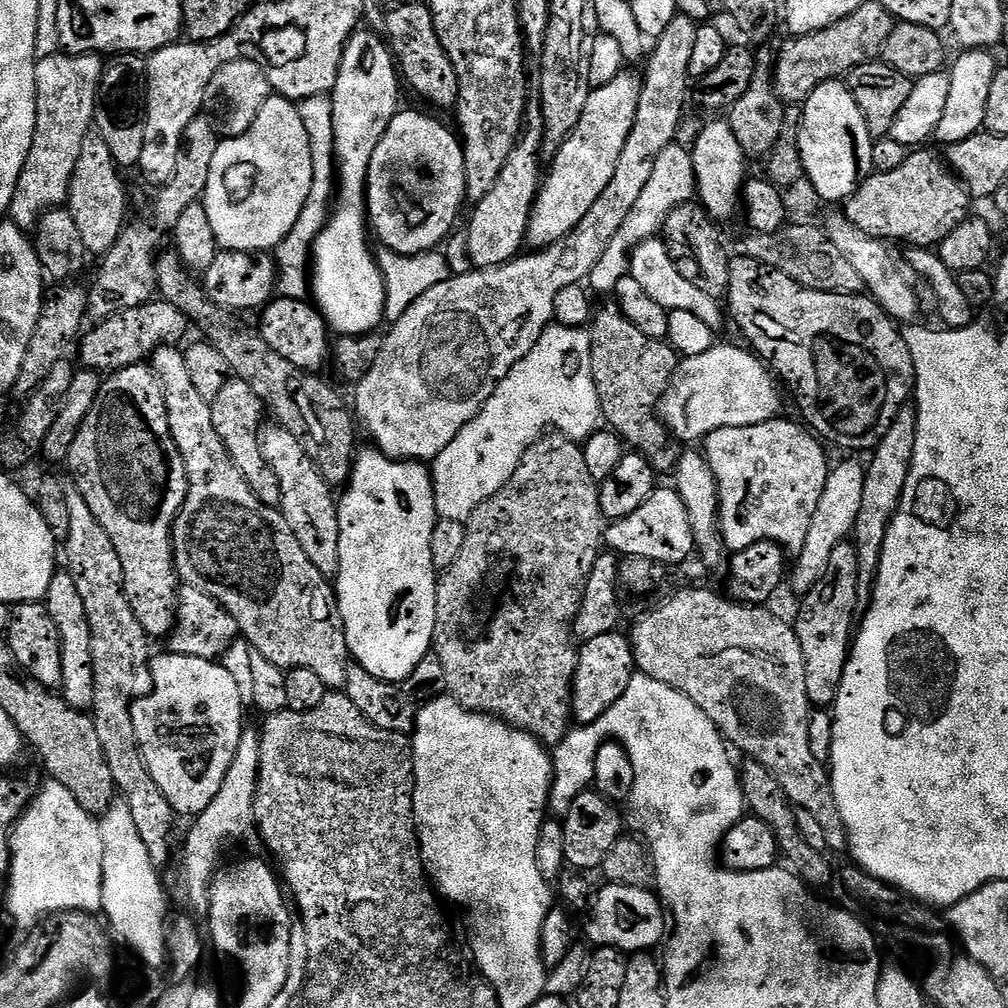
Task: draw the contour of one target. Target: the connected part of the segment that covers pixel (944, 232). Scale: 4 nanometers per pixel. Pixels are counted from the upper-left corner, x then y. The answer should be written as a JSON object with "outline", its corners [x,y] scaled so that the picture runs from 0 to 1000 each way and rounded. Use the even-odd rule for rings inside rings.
{"outline":[[[921,149],[906,150],[899,157],[899,161],[895,161],[895,165],[891,165],[891,169],[866,170],[865,174],[853,184],[852,188],[839,200],[840,221],[869,238],[878,240],[890,238],[891,241],[897,242],[896,244],[925,248],[932,244],[951,222],[961,217],[962,195],[959,187],[952,182],[947,171],[935,158],[934,152],[932,155],[929,151],[917,150]]]}

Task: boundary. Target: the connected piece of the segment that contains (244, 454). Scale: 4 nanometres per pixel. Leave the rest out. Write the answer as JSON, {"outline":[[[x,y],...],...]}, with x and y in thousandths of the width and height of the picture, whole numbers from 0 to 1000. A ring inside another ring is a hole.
{"outline":[[[227,375],[224,383],[220,383],[219,389],[216,390],[216,395],[212,395],[208,400],[212,427],[216,427],[216,435],[220,435],[232,462],[236,462],[236,466],[240,466],[240,474],[244,474],[248,486],[252,486],[252,490],[256,490],[256,494],[260,498],[264,498],[264,502],[277,504],[278,479],[270,463],[262,456],[260,426],[264,421],[262,418],[264,406],[256,395],[256,391],[252,391],[252,387],[248,387],[248,383],[244,383],[244,379]]]}

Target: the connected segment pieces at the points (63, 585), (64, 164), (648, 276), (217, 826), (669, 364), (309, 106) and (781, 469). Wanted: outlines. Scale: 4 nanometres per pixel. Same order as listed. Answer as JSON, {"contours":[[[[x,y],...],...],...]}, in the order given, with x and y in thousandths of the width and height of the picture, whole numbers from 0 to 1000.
{"contours":[[[[66,565],[57,566],[53,571],[48,582],[46,598],[50,613],[54,613],[54,621],[58,621],[62,641],[62,677],[59,686],[69,700],[80,704],[90,703],[93,696],[93,649],[89,645],[89,617],[85,613],[85,600],[81,597],[81,589],[77,589],[77,580]]],[[[57,54],[47,56],[44,60],[36,61],[36,124],[34,125],[34,141],[30,145],[30,153],[26,157],[26,165],[22,165],[22,173],[18,177],[18,185],[14,188],[12,205],[10,207],[11,221],[17,222],[19,226],[25,228],[35,227],[41,216],[52,206],[59,206],[66,203],[67,189],[69,181],[73,177],[73,165],[77,165],[77,153],[81,153],[81,141],[92,130],[93,120],[95,118],[95,91],[99,88],[99,76],[103,74],[105,66],[104,61],[98,55],[88,54],[86,56],[68,56],[66,54]]],[[[658,237],[639,238],[625,251],[625,273],[633,276],[641,292],[645,292],[645,296],[649,296],[653,304],[662,306],[664,310],[681,308],[688,312],[688,315],[693,315],[694,318],[700,319],[700,323],[704,323],[707,331],[714,331],[717,327],[720,310],[715,299],[704,296],[704,292],[692,288],[689,277],[679,273],[676,263],[672,262],[671,257],[667,255]]],[[[243,721],[238,729],[236,744],[232,748],[232,756],[228,756],[228,764],[224,764],[224,772],[220,772],[220,780],[216,788],[200,804],[198,809],[189,814],[190,822],[187,825],[187,834],[183,837],[183,854],[179,857],[179,869],[183,872],[183,885],[192,900],[198,903],[206,900],[206,884],[210,882],[210,873],[219,860],[218,848],[229,833],[251,824],[254,809],[254,781],[258,772],[258,732],[259,727]]],[[[610,300],[590,307],[587,331],[587,370],[602,424],[628,445],[634,440],[663,440],[668,434],[653,416],[655,397],[671,372],[673,350],[666,341],[641,335]]],[[[313,95],[297,100],[300,125],[304,125],[304,137],[308,137],[308,192],[304,196],[304,204],[300,204],[300,212],[296,212],[296,220],[292,220],[292,228],[272,247],[275,276],[274,290],[289,298],[300,298],[308,290],[308,255],[318,228],[325,220],[331,205],[331,133],[329,132],[329,100],[325,95]]],[[[771,415],[752,419],[752,423],[720,423],[716,427],[708,427],[696,438],[697,447],[709,465],[710,475],[713,477],[713,491],[716,493],[717,540],[719,545],[726,548],[735,548],[740,546],[740,542],[748,542],[748,538],[756,538],[757,536],[766,536],[782,550],[792,550],[800,542],[800,532],[808,518],[808,508],[812,506],[812,498],[815,498],[815,488],[819,486],[823,459],[821,460],[821,452],[817,449],[818,441],[801,424],[793,425],[788,418],[778,416]]]]}

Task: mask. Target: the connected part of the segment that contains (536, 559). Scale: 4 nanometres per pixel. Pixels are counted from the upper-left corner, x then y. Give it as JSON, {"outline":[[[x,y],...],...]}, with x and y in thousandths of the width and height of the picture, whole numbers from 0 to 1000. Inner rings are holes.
{"outline":[[[545,428],[527,440],[516,456],[510,470],[502,478],[494,490],[490,490],[474,506],[470,506],[462,517],[462,542],[458,542],[458,550],[454,550],[454,558],[450,562],[439,564],[433,581],[433,624],[429,630],[431,645],[435,653],[438,653],[438,665],[442,665],[444,687],[451,690],[460,702],[468,706],[483,706],[486,710],[494,710],[502,717],[526,727],[541,740],[556,738],[564,723],[568,721],[567,678],[571,669],[571,653],[573,650],[573,632],[569,626],[571,614],[581,589],[581,579],[585,577],[585,567],[589,565],[589,558],[594,554],[599,540],[601,517],[595,501],[595,480],[581,463],[578,443],[566,437],[559,429]]]}

